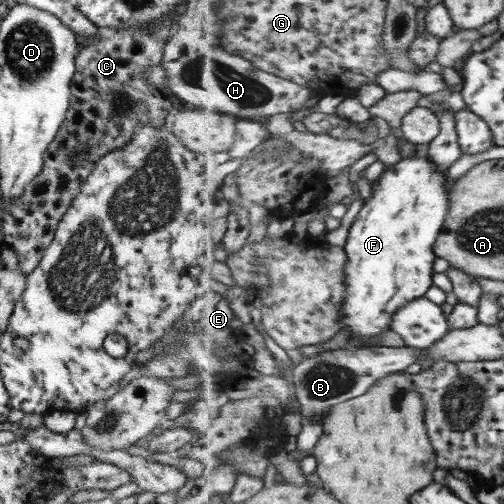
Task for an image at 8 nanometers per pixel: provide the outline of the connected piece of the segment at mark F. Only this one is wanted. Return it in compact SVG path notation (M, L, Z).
M429 146L417 147L411 158L401 159L395 166L387 166L373 185L372 194L364 197L356 220L349 229L344 249L348 256L344 274L348 291L343 301L344 328L351 331L351 339L369 338L392 330L392 320L398 308L425 296L434 285L434 262L438 258L435 243L450 212L448 176L427 158Z

